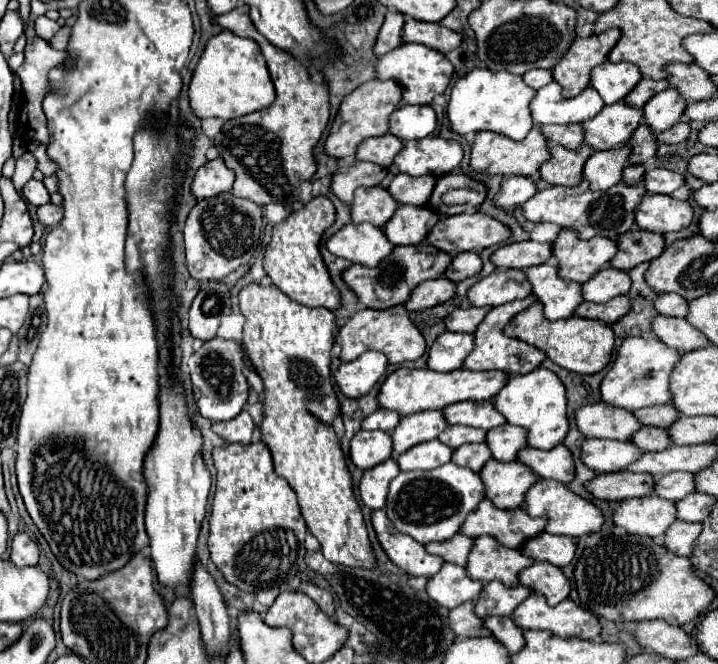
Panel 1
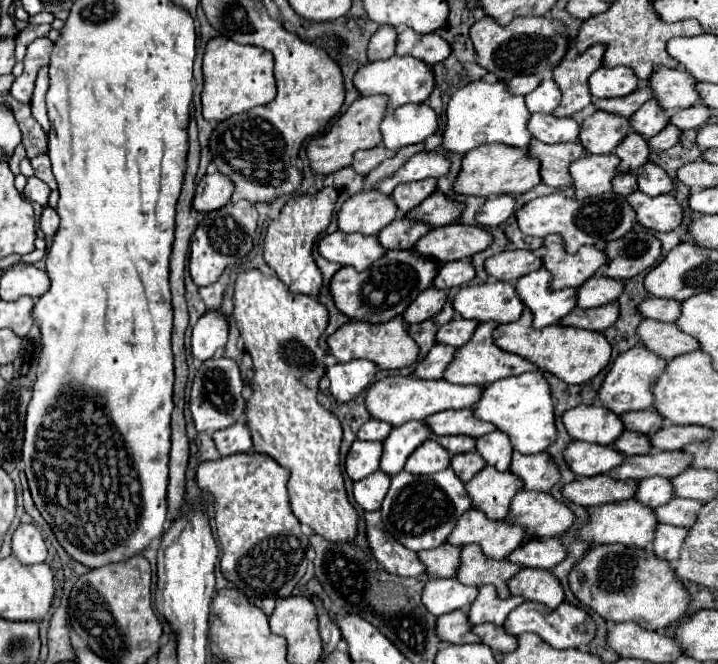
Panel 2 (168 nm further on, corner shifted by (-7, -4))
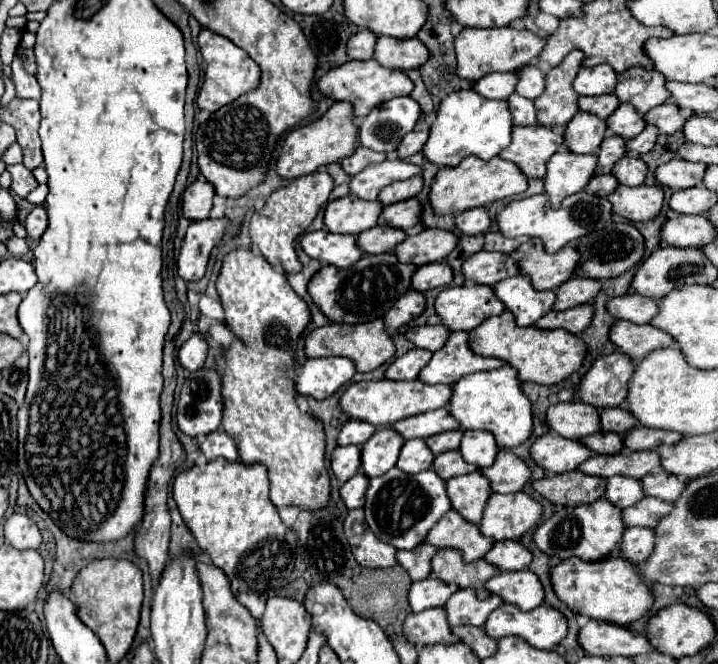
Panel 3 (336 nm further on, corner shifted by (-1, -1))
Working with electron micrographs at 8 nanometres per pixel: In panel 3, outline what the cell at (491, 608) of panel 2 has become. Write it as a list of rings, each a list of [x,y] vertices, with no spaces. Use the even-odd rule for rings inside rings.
[[[458,589],[444,605],[446,619],[452,627],[456,625],[476,625],[482,627],[488,615],[502,605],[502,599],[496,595],[486,597],[484,601],[476,599],[474,589]]]

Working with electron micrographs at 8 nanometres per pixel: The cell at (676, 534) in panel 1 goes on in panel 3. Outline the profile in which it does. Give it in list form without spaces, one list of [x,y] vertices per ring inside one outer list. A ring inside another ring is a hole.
[[[626,529],[622,535],[620,555],[630,563],[642,563],[654,549],[652,529]]]

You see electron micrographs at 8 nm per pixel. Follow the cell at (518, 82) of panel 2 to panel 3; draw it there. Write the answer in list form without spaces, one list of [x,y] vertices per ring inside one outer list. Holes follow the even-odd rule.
[[[490,73],[474,85],[474,91],[486,99],[506,99],[510,93],[514,93],[516,81],[516,73]]]

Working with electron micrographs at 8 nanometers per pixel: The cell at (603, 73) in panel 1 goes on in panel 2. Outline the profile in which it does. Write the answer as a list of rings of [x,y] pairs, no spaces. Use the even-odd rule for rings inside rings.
[[[598,68],[590,76],[590,92],[594,98],[620,98],[638,88],[638,78],[630,68]]]

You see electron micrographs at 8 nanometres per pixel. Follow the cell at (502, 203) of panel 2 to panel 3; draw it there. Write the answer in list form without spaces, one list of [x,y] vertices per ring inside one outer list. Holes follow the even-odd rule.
[[[484,207],[468,209],[468,211],[458,213],[454,217],[454,225],[464,235],[478,235],[478,233],[484,233],[490,227],[490,217],[488,217]]]

